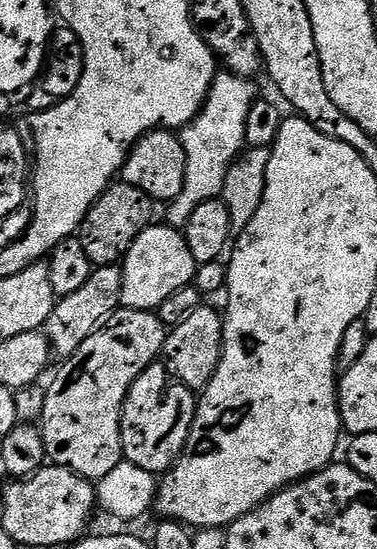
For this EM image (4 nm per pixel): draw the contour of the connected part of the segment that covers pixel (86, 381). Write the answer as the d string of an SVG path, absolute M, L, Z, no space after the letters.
M119 307L118 311L98 329L96 334L92 334L92 338L88 338L88 342L84 342L84 346L80 346L80 350L76 350L76 354L72 354L68 359L61 361L58 373L54 376L54 381L49 382L46 389L46 397L44 398L44 410L40 419L40 427L42 437L44 438L44 446L46 454L51 465L60 468L70 468L76 474L83 476L85 480L93 480L95 482L104 478L104 474L108 474L117 464L123 463L122 454L122 407L126 401L126 395L129 394L130 388L136 382L136 378L140 378L140 374L144 374L144 370L148 370L148 366L155 363L162 355L162 348L166 344L166 333L168 329L165 324L160 322L157 311L145 312L144 310L136 310L135 308Z

